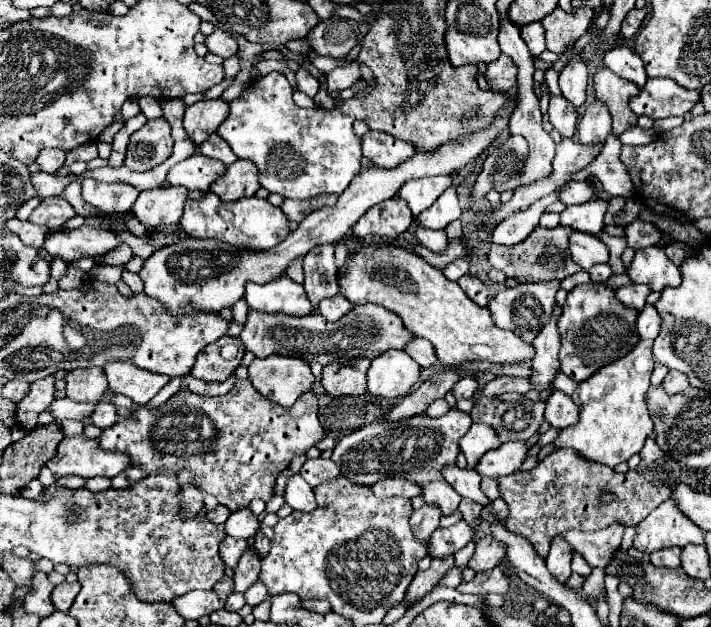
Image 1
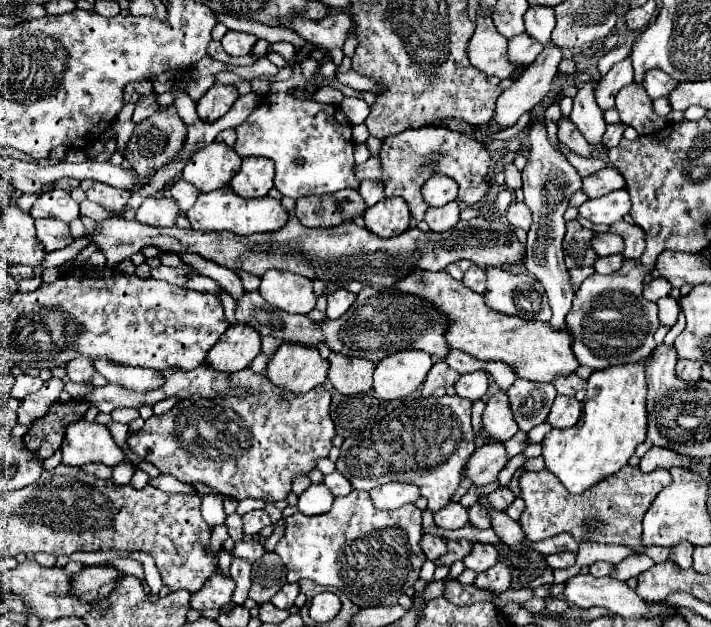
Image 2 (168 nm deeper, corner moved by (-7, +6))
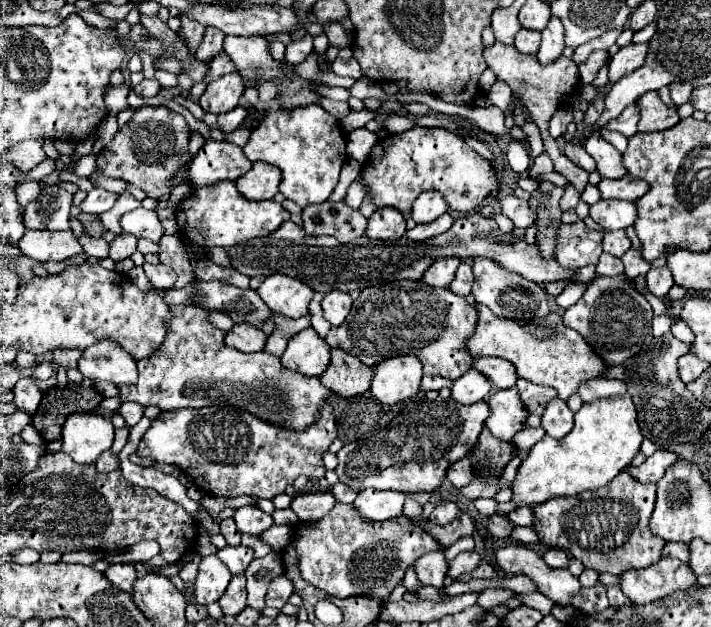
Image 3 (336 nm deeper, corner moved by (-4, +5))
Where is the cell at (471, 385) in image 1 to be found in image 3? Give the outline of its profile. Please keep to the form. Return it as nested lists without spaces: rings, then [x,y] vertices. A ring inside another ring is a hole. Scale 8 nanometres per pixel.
[[[468,370],[452,384],[452,398],[462,404],[474,404],[486,400],[488,392],[490,392],[490,382],[478,370]]]

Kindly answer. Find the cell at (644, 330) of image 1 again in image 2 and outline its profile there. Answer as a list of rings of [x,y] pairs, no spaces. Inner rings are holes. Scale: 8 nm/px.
[[[665,297],[665,299],[659,299],[657,305],[659,305],[659,321],[661,321],[661,325],[673,327],[677,323],[679,303],[673,297]]]

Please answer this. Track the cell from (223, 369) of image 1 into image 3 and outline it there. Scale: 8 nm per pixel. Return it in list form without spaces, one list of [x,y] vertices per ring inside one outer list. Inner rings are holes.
[[[236,324],[230,332],[226,332],[224,342],[240,352],[260,352],[264,350],[266,334],[252,324]]]

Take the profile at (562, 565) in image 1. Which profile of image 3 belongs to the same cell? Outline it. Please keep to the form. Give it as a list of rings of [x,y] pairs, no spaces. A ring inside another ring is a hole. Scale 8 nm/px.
[[[552,548],[552,550],[548,550],[548,552],[544,554],[544,562],[546,562],[548,566],[552,566],[552,568],[568,568],[570,558],[568,558],[568,552],[558,550],[558,548]]]

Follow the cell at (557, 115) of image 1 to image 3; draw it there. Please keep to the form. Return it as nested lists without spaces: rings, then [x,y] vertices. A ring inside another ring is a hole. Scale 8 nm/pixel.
[[[566,142],[566,144],[564,144],[564,154],[566,154],[574,164],[578,164],[580,168],[584,168],[586,172],[594,172],[594,170],[596,170],[596,162],[594,162],[592,156],[584,150],[584,146]]]

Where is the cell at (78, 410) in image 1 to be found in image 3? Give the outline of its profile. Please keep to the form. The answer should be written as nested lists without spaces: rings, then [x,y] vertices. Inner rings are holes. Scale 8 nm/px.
[[[172,306],[172,322],[170,332],[158,350],[156,356],[150,356],[148,360],[138,360],[138,382],[132,386],[120,386],[120,398],[122,402],[138,402],[142,406],[158,406],[160,410],[178,410],[178,408],[204,408],[204,406],[234,406],[248,410],[250,414],[268,420],[272,424],[288,426],[294,430],[304,430],[304,426],[310,426],[316,420],[316,410],[320,404],[332,394],[328,388],[320,384],[318,378],[308,378],[304,374],[286,370],[280,364],[278,356],[272,356],[268,352],[254,352],[244,354],[234,348],[228,348],[224,344],[224,332],[218,330],[208,322],[206,312],[200,306]]]

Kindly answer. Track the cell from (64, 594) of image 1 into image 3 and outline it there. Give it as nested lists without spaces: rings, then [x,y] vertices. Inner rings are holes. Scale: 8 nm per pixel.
[[[112,564],[104,576],[112,582],[112,586],[124,590],[124,592],[132,592],[132,584],[136,580],[136,568],[134,564]]]

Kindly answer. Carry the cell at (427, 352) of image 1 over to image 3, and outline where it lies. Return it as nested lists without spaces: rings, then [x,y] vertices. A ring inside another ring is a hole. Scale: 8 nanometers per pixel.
[[[474,358],[472,368],[482,372],[496,388],[512,388],[516,384],[516,370],[504,358]]]

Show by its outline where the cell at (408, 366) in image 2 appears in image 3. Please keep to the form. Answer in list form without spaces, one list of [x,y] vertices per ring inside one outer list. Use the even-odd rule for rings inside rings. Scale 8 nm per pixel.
[[[394,356],[374,366],[370,392],[382,404],[404,402],[418,394],[422,366],[416,356]]]

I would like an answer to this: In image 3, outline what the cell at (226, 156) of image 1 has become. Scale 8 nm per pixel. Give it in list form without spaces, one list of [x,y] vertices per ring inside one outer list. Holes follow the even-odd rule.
[[[238,106],[238,108],[234,108],[234,110],[226,112],[226,114],[220,114],[218,116],[218,130],[224,132],[224,134],[230,134],[240,126],[240,122],[244,118],[246,118],[246,110],[242,106]]]

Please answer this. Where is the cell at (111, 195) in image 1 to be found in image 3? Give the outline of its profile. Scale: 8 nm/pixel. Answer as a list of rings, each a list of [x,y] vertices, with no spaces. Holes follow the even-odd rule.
[[[92,188],[86,194],[86,198],[80,202],[80,210],[100,216],[102,212],[110,210],[116,200],[118,200],[118,194],[112,194],[108,190],[104,190],[104,188]]]

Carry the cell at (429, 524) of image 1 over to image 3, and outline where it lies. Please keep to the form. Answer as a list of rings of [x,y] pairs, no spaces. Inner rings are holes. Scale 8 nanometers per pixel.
[[[432,550],[428,554],[424,554],[418,562],[416,562],[416,576],[424,586],[442,586],[442,580],[446,576],[448,564],[444,560],[444,552],[442,550]]]

